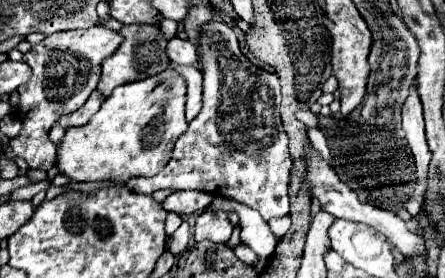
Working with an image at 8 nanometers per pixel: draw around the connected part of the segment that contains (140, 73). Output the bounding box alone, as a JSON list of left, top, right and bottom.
[98,24,170,96]

